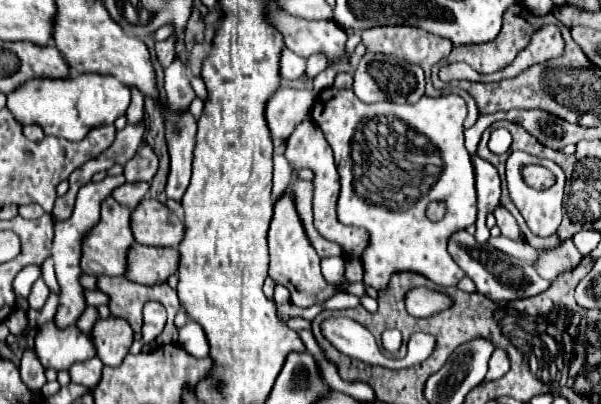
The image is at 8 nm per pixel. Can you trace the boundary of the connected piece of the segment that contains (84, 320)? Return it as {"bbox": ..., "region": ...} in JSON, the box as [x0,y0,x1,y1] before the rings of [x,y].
{"bbox":[76,306,99,333],"region":[[[87,306],[76,322],[76,326],[85,333],[91,332],[94,323],[99,318],[98,311],[94,306]]]}

